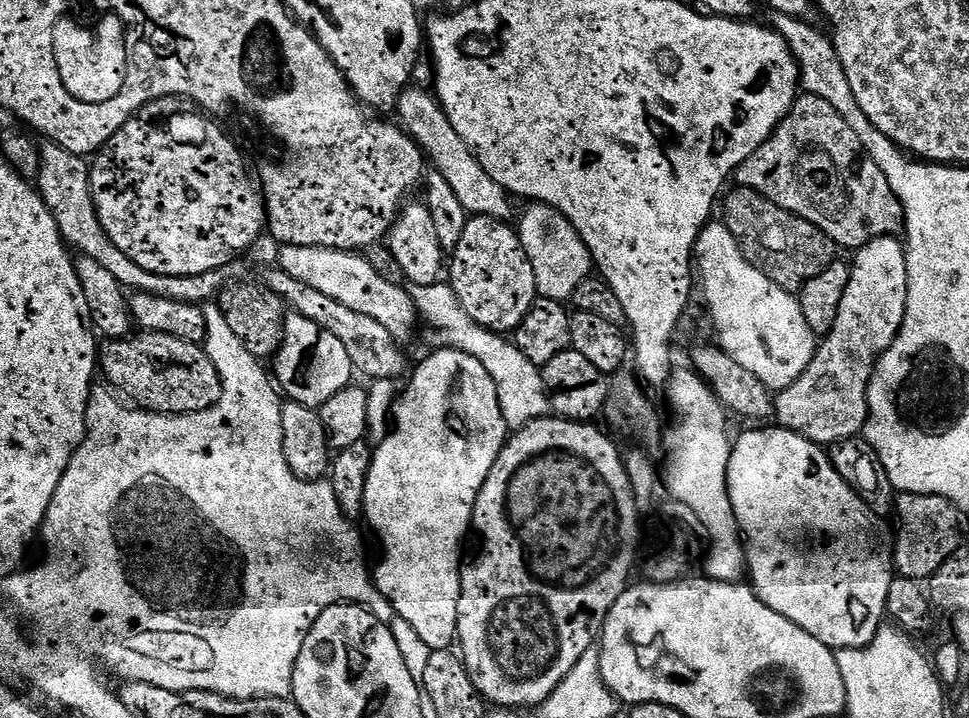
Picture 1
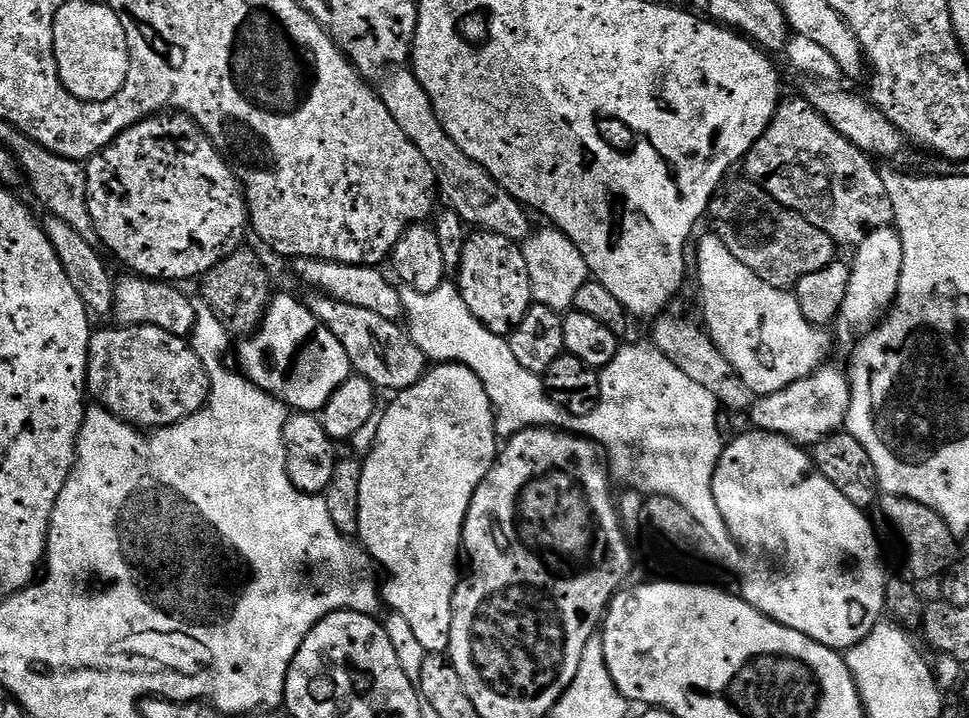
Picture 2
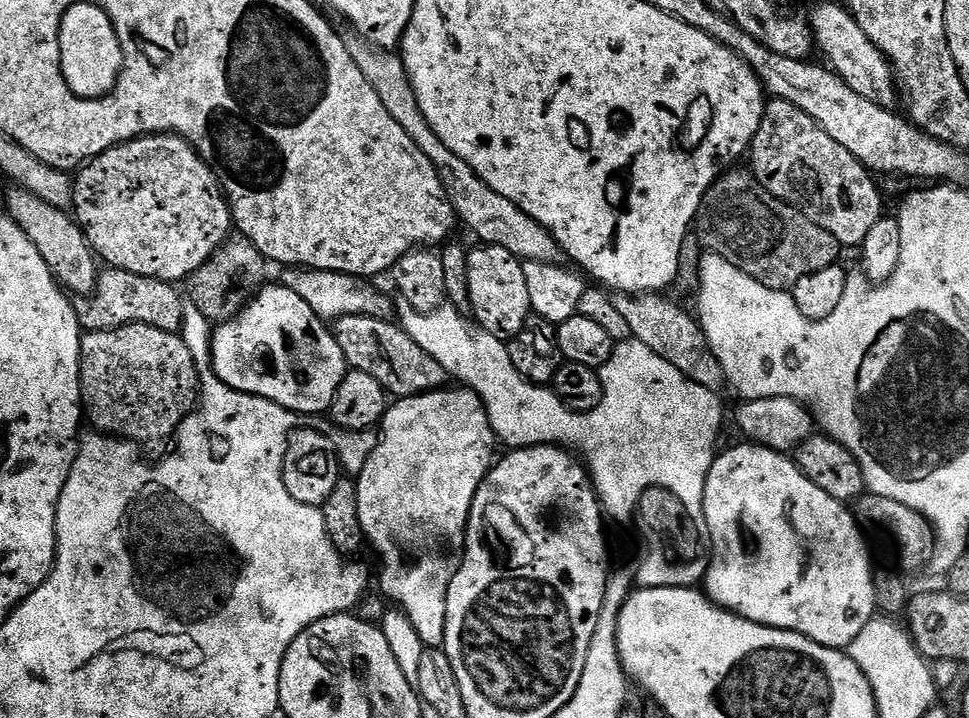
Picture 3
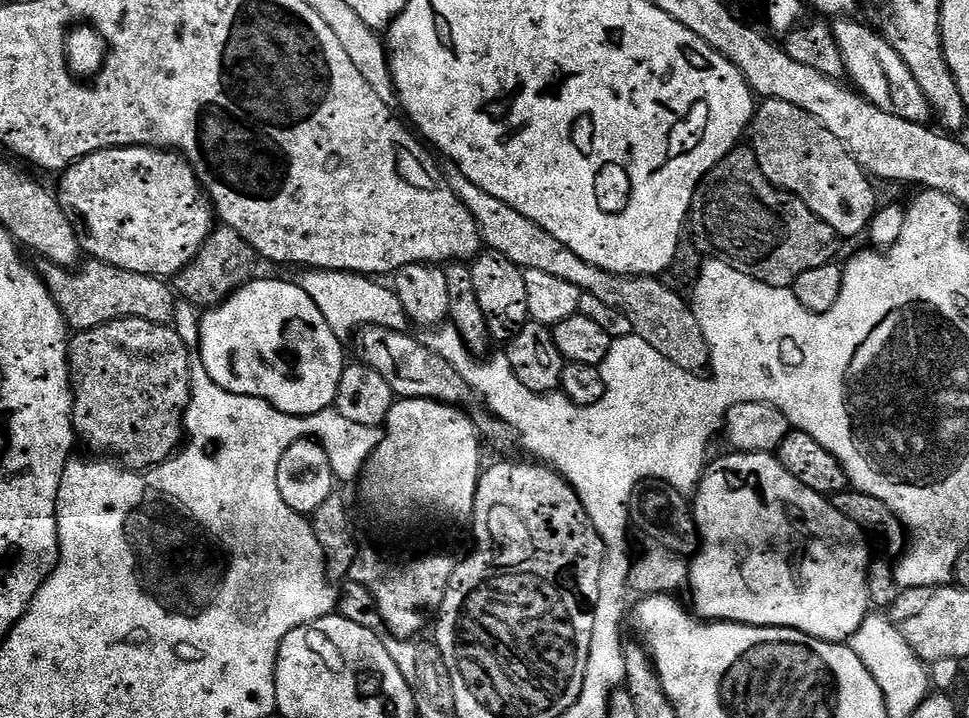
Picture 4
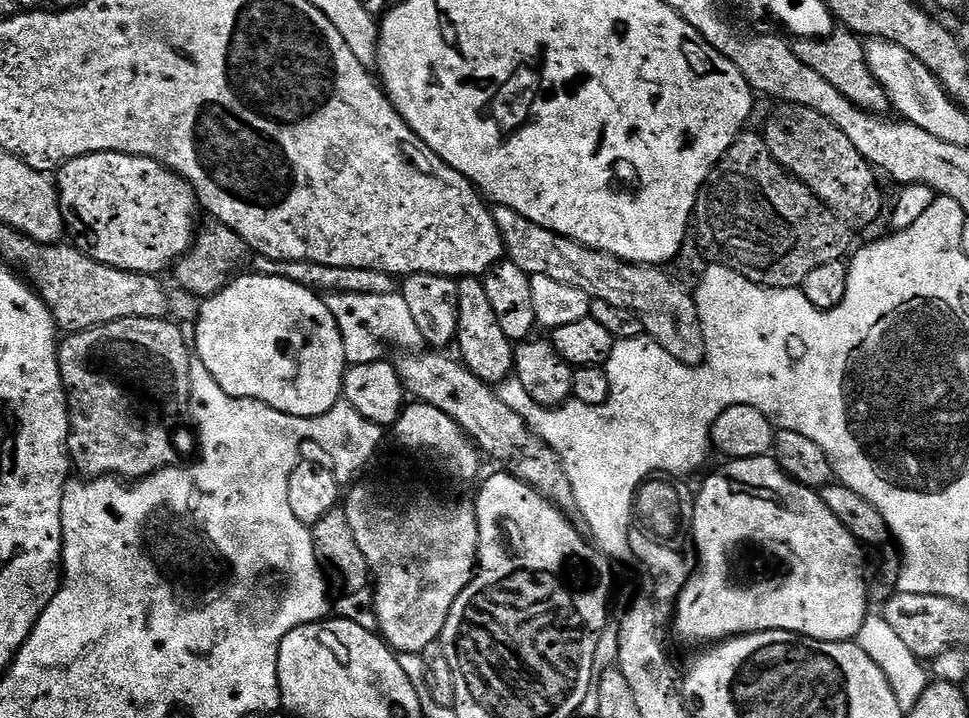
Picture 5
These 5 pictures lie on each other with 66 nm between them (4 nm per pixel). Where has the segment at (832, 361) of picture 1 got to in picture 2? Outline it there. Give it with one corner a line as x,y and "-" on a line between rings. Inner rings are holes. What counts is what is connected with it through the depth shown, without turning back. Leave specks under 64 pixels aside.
895,227
879,228
861,244
855,245
854,252
856,257
850,260
850,286
838,317
839,323
844,323
848,328
860,328
868,323
871,325
892,307
900,291
902,278
902,238
-
821,366
811,376
802,376
782,390
768,392
761,400
760,397
753,399
750,409
751,427
801,446
817,444
819,440
825,440
832,433
841,431
848,418
852,386
843,367
828,367

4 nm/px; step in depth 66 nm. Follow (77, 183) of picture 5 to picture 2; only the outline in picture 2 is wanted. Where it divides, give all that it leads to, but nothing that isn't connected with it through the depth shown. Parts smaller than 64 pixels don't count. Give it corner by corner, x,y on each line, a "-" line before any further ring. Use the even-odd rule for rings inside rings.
157,114
149,116
146,120
139,120
132,128
126,129
122,135
107,144
100,152
87,161
86,194
88,195
88,209
92,225
96,228
95,239
101,245
105,244
122,263
129,273
146,276
149,280
163,280
165,282
184,282
180,280
192,280
203,278
215,264
222,262
229,252
236,251
245,243
244,228
249,227
248,204
244,201
244,193
240,187
240,181
236,179
233,165
210,142
210,138
188,116
183,114

